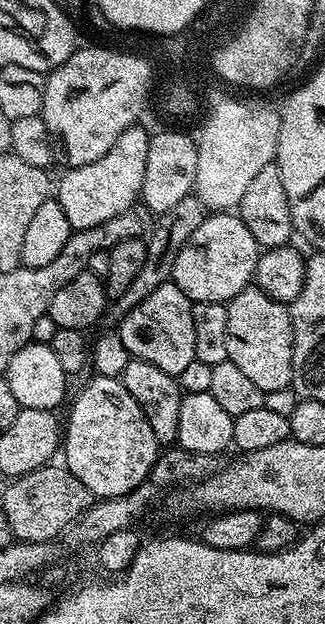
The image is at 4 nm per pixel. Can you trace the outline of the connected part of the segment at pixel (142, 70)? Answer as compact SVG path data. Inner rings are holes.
M108 46L101 48L78 47L59 67L48 73L41 107L41 121L47 126L50 136L59 141L59 148L65 151L66 165L69 168L78 168L87 162L95 162L115 146L119 134L123 130L134 127L141 116L151 96L151 83L153 72L149 64L141 56L135 56L132 51L116 52Z

